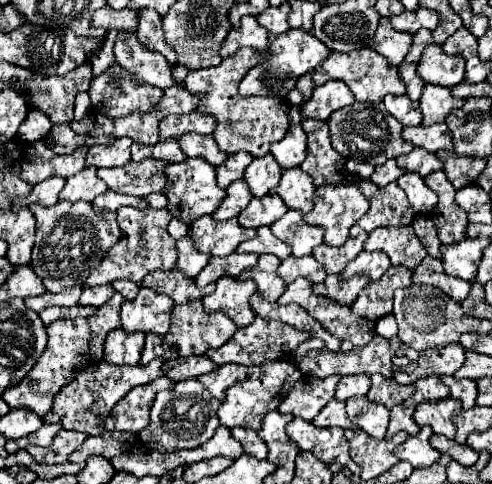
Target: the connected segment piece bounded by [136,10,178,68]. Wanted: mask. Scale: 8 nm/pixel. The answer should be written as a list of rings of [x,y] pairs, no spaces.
[[[142,10],[136,34],[138,34],[138,40],[142,40],[142,44],[146,44],[150,50],[158,50],[172,68],[176,66],[178,56],[172,48],[168,48],[164,36],[162,36],[162,16],[158,12]]]

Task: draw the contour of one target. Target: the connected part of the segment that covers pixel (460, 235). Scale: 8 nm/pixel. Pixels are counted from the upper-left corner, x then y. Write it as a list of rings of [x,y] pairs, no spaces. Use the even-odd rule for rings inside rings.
[[[442,170],[426,176],[424,182],[426,182],[428,188],[432,188],[438,194],[438,204],[430,212],[430,218],[438,228],[440,242],[452,244],[452,242],[464,240],[468,220],[466,220],[466,212],[454,202],[456,188],[448,182],[448,178]]]

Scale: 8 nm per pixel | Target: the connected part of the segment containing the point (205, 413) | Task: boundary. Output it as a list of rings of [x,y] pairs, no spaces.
[[[198,378],[176,382],[172,390],[162,390],[152,406],[150,412],[150,426],[140,432],[140,440],[160,452],[176,452],[180,448],[198,448],[204,442],[208,442],[216,428],[220,426],[220,420],[216,416],[216,410],[220,408],[220,400],[212,398],[210,392],[202,386]]]

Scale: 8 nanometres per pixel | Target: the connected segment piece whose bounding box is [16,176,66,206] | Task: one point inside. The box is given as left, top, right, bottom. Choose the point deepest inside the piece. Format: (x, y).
(46, 192)

